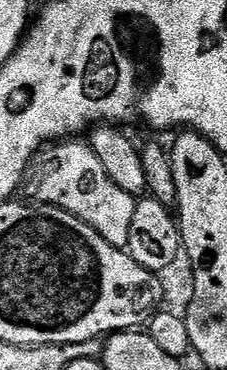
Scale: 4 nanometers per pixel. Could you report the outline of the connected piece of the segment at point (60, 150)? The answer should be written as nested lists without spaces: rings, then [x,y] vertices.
[[[55,142],[35,153],[34,163],[21,185],[21,192],[32,205],[60,208],[73,214],[81,222],[93,226],[105,242],[114,248],[126,249],[129,242],[129,226],[133,222],[136,197],[129,195],[101,166],[97,154],[93,154],[90,143]]]

